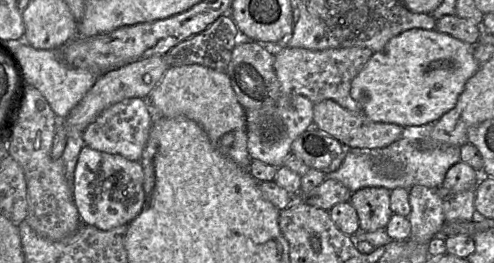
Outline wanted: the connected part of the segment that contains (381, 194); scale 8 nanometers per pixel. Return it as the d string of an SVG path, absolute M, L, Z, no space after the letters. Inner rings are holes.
M384 187L359 189L352 193L349 203L357 213L360 230L364 232L385 229L393 214L390 190Z

